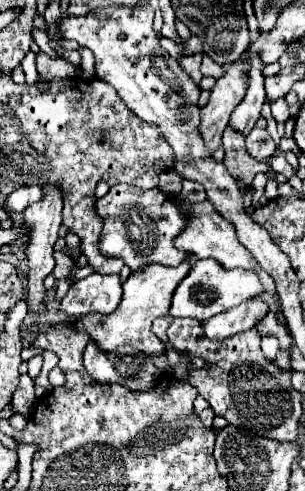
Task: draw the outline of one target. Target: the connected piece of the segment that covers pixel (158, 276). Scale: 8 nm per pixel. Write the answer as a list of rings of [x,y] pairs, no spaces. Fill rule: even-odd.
[[[184,259],[178,267],[148,265],[144,269],[132,271],[130,277],[124,281],[124,297],[122,297],[118,309],[110,315],[98,315],[98,313],[86,315],[76,323],[76,327],[86,331],[102,351],[116,351],[122,345],[132,345],[146,355],[160,355],[164,351],[164,345],[160,339],[156,339],[156,335],[152,335],[152,331],[150,331],[152,321],[156,317],[162,317],[168,313],[172,293],[178,287],[180,279],[184,279],[188,275],[190,269],[192,269],[192,261]]]

